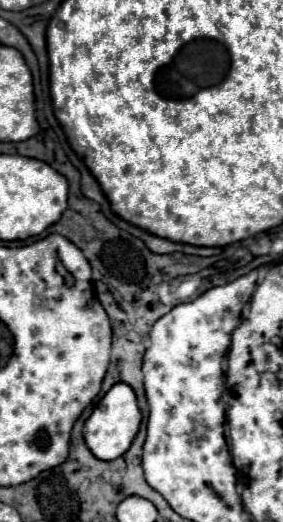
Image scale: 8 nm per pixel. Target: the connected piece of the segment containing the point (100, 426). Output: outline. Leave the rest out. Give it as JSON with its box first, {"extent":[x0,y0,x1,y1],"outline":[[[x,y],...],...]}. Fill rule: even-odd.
{"extent":[85,382,143,460],"outline":[[[119,382],[101,398],[101,402],[95,406],[93,414],[89,416],[89,420],[85,424],[85,428],[87,428],[85,442],[87,442],[89,450],[99,460],[115,460],[115,458],[123,456],[129,450],[131,442],[135,440],[135,436],[139,432],[141,420],[143,420],[143,414],[137,406],[137,398],[135,398],[133,388]]]}

